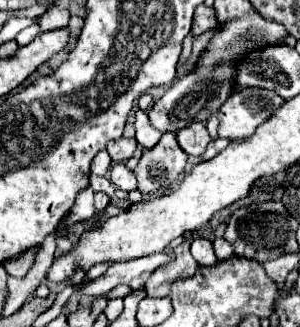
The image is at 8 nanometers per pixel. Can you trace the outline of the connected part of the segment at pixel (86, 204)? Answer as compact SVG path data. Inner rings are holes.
M88 187L86 191L82 191L82 195L78 195L76 203L74 203L74 211L70 211L70 215L62 221L62 223L78 223L84 219L90 219L94 215L94 191Z

